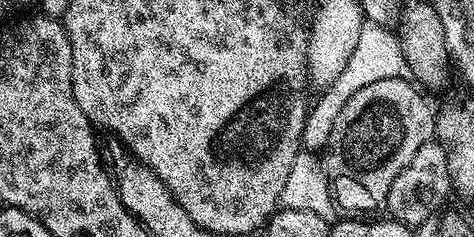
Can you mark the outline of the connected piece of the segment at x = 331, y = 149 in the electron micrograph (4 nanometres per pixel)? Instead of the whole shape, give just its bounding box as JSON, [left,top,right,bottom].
[325,77,435,214]

